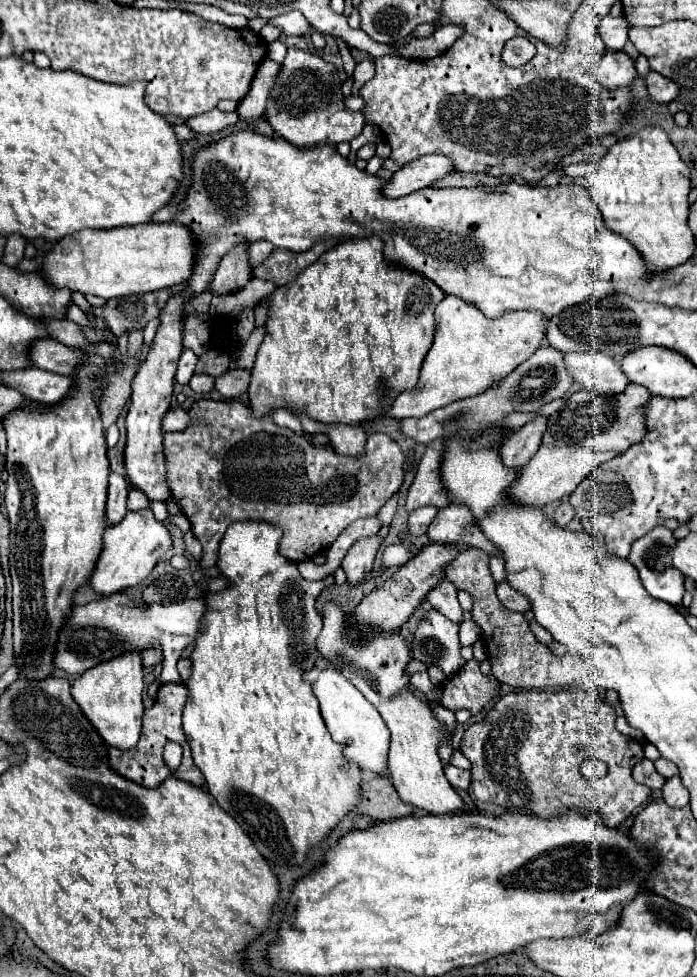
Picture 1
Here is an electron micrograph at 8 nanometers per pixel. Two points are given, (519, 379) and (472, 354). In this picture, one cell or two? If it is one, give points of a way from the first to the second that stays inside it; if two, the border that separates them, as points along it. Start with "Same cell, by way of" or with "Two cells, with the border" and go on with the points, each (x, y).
Two cells, with the border (468, 397), (485, 392), (494, 384), (500, 383), (505, 377), (509, 376), (509, 373), (520, 367), (541, 346)

